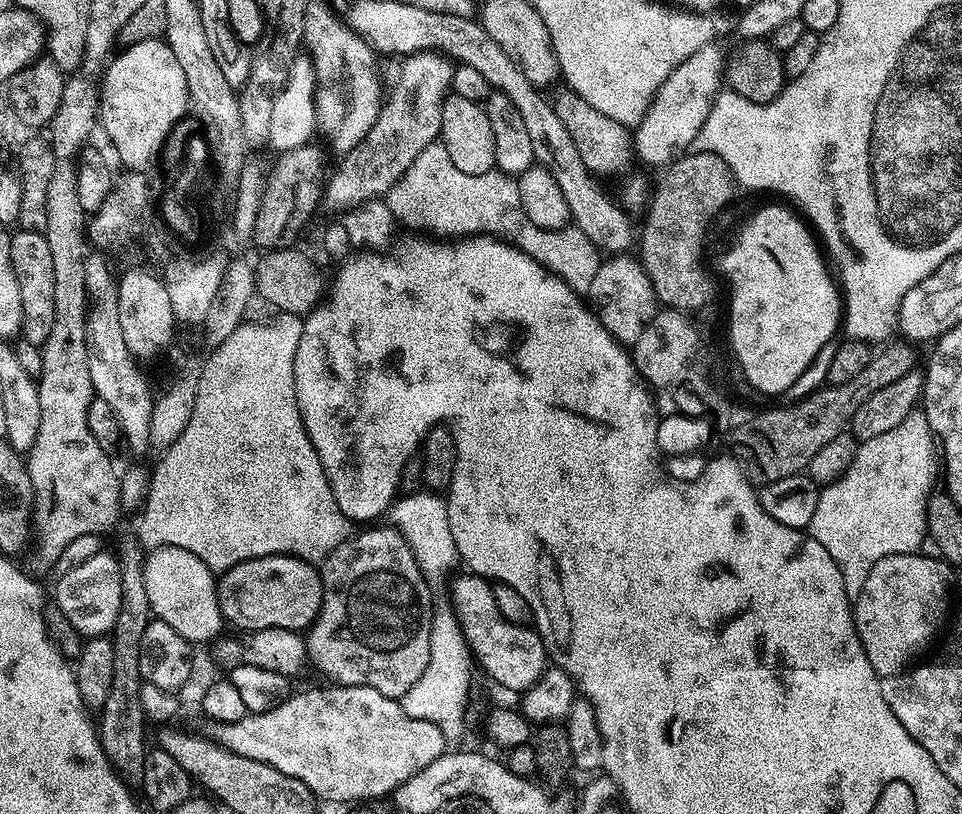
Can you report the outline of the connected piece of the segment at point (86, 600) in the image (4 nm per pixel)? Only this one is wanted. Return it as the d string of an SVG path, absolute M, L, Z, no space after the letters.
M100 551L82 565L70 570L54 584L55 607L60 608L80 631L81 637L91 638L111 633L120 610L122 591L118 562L111 551Z

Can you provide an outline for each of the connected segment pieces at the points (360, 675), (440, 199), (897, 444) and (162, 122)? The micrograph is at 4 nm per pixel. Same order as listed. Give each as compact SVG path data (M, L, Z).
M380 526L365 527L368 528L365 532L357 531L322 561L319 574L324 597L318 618L306 632L308 657L337 685L346 688L366 686L378 690L378 694L386 694L391 700L400 700L422 677L430 662L434 595L426 584L407 538L395 526L376 527Z
M441 142L426 146L410 164L406 174L386 197L393 216L408 228L433 232L436 238L495 238L524 252L545 270L565 281L574 293L587 295L600 269L602 254L590 238L573 224L560 229L544 229L530 222L519 197L519 186L499 170L484 174L462 174L450 160Z
M913 410L894 430L878 434L878 438L863 441L857 447L856 457L846 474L832 484L820 488L818 506L814 518L810 518L807 531L830 553L830 558L842 570L842 582L846 586L848 599L855 602L866 586L866 574L874 570L874 562L882 562L890 554L920 552L928 523L926 506L934 491L932 482L938 478L938 448L934 443L932 428L924 417L923 411Z
M148 40L145 44L130 44L123 49L124 53L113 55L109 59L102 77L102 83L100 86L100 119L98 121L99 127L104 128L104 132L108 135L108 140L112 143L112 148L116 151L118 159L124 163L125 169L133 172L144 172L148 170L148 167L152 164L152 159L160 152L160 147L164 144L164 139L171 134L172 128L168 124L176 124L184 116L184 111L189 111L190 101L188 98L188 87L186 86L186 77L182 75L182 66L178 66L178 58L174 58L174 50L170 50L170 46L163 40Z

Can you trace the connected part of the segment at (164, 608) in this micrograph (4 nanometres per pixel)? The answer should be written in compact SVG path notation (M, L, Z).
M163 544L161 548L153 548L147 553L144 561L144 576L151 615L155 619L166 622L166 626L178 630L178 634L182 634L182 638L186 638L193 646L204 644L207 640L214 639L213 641L215 641L221 635L221 633L219 634L220 627L225 627L226 621L216 593L218 580L206 566L206 562L202 562L202 558L194 558L194 554L190 554L190 550Z

